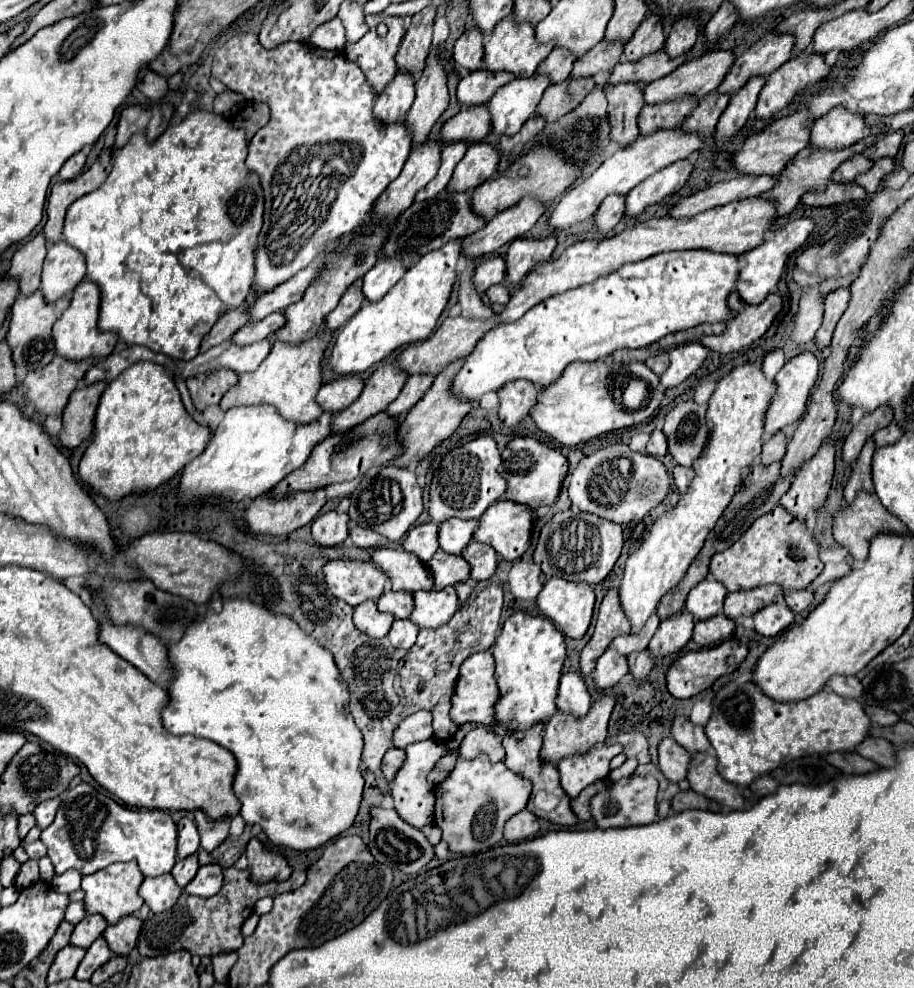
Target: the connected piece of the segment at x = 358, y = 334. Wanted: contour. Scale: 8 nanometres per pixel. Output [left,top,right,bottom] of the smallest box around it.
[330,240,460,374]

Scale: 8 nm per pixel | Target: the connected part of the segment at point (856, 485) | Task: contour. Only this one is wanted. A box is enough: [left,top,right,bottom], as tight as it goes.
[844,438,876,502]

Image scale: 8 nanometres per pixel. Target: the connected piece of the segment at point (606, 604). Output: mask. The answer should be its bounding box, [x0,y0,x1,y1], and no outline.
[580,588,630,676]

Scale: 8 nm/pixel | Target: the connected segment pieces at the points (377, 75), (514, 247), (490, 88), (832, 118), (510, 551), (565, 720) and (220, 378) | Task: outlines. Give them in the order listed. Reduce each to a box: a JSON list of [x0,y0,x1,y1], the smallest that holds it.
[[346,14,406,92],[506,236,556,286],[458,68,514,106],[810,108,864,150],[474,500,532,560],[542,696,616,762],[186,368,238,412]]

